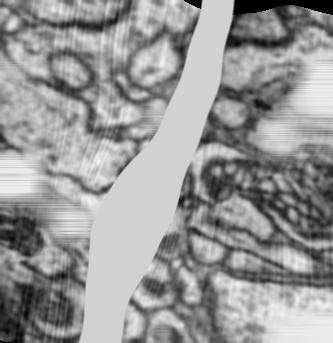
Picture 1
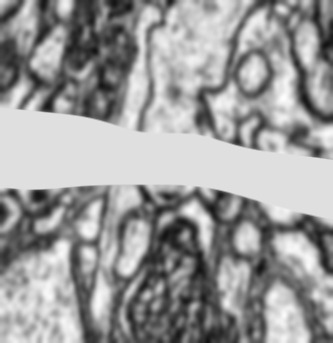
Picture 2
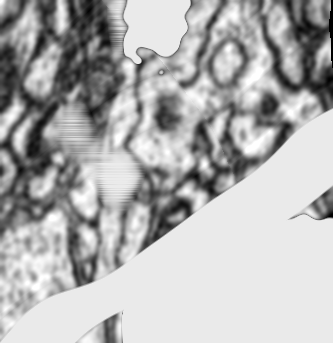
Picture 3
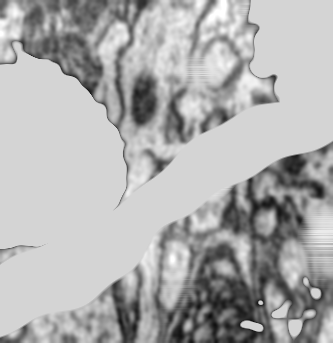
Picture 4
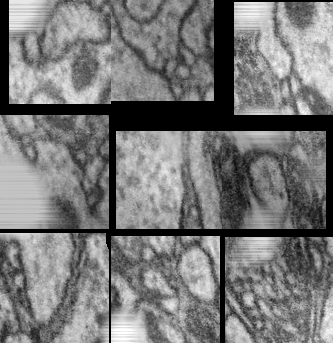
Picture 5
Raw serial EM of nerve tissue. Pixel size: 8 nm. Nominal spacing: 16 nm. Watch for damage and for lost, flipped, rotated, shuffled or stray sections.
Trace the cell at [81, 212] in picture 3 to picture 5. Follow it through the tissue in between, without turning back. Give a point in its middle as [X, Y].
[195, 270]

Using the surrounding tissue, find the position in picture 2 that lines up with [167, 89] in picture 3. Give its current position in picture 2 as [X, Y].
[173, 61]

